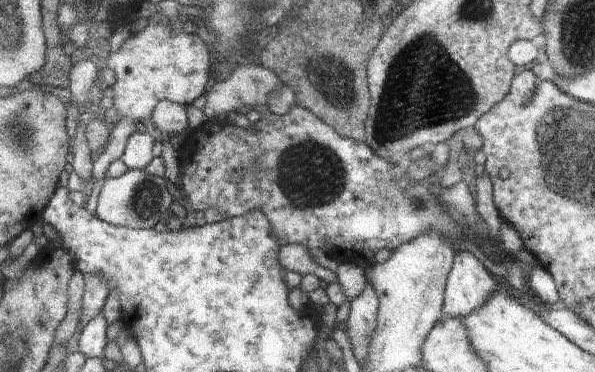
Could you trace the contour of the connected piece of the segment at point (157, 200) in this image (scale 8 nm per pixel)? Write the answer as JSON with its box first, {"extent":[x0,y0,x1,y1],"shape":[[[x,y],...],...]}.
{"extent":[96,169,174,229],"shape":[[[129,169],[121,177],[107,177],[99,194],[96,216],[103,221],[129,229],[154,229],[158,222],[168,215],[174,204],[174,196],[168,190],[168,182],[163,176],[157,176],[140,169]]]}

